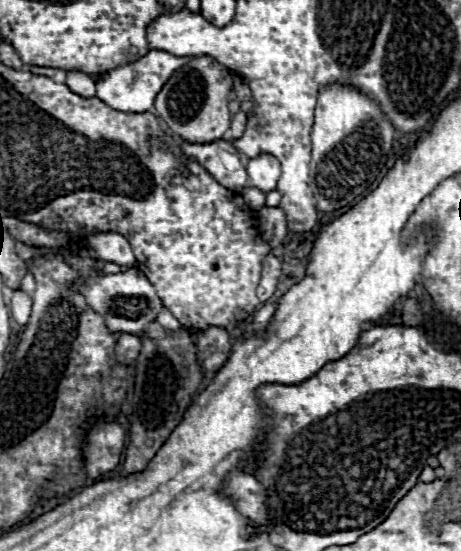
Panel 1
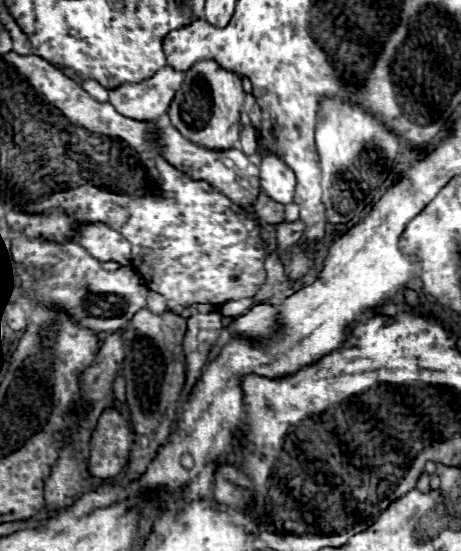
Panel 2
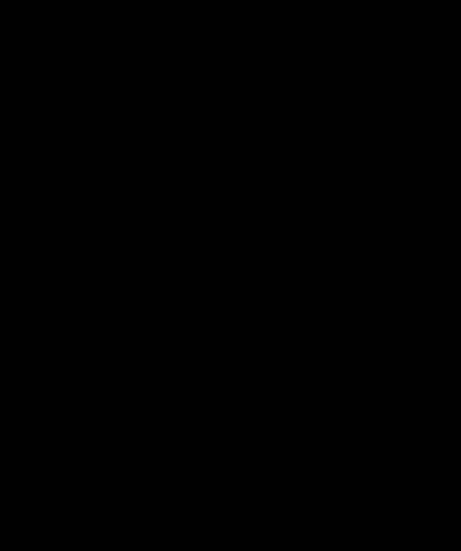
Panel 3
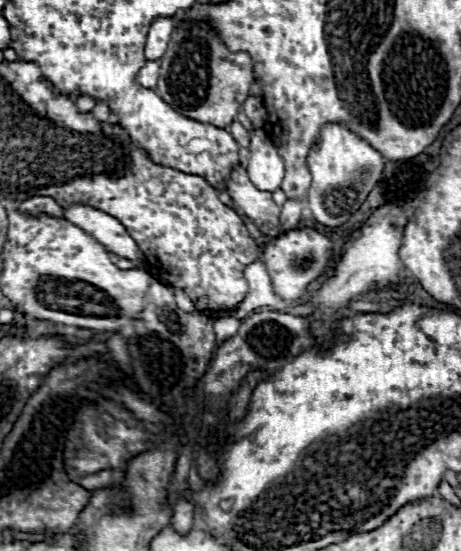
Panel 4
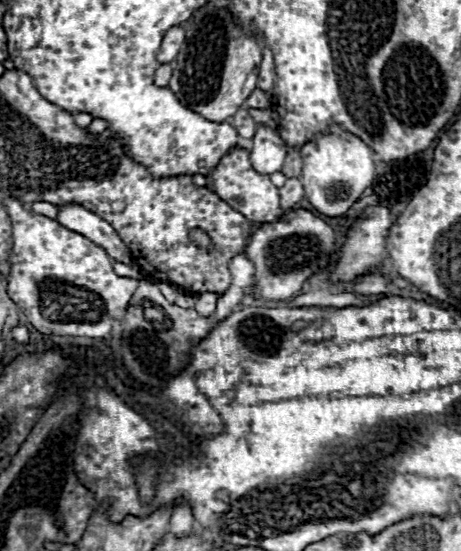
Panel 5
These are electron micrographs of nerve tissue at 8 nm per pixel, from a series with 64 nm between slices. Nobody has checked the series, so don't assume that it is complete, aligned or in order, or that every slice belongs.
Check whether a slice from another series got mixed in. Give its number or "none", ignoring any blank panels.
none

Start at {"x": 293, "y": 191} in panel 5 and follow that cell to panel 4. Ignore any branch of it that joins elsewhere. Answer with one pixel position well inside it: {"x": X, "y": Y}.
{"x": 291, "y": 213}

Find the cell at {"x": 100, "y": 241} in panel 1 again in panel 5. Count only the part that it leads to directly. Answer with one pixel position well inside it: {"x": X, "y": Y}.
{"x": 76, "y": 218}

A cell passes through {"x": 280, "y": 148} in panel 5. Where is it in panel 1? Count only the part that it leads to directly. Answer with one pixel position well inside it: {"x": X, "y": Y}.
{"x": 265, "y": 170}

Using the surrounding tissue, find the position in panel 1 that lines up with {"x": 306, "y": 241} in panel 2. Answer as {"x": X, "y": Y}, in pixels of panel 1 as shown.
{"x": 293, "y": 229}

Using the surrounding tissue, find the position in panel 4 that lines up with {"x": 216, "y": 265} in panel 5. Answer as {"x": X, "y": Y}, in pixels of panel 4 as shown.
{"x": 228, "y": 271}

